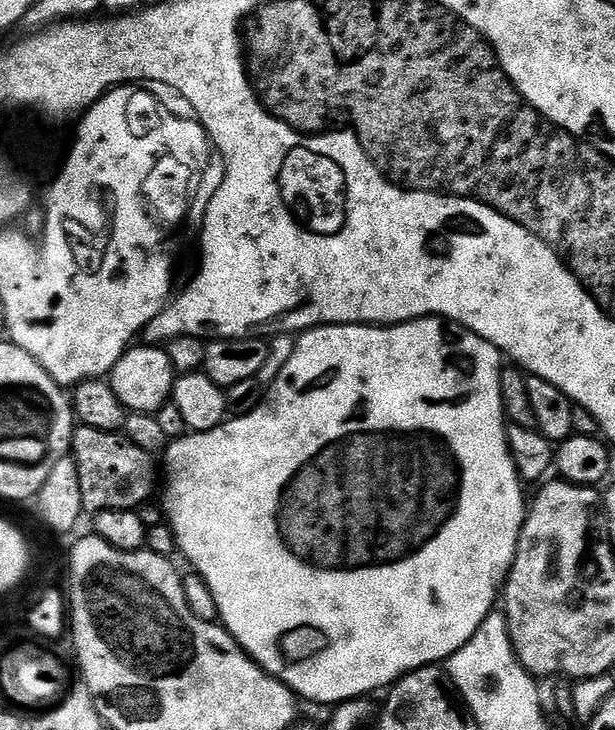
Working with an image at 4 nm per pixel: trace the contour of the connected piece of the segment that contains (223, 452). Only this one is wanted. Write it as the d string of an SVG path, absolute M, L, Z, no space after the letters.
M423 316L417 320L407 320L404 324L391 326L369 326L367 324L327 324L324 328L312 328L308 332L299 333L295 341L293 354L283 366L281 372L274 378L272 384L267 385L264 398L259 406L245 416L234 416L225 419L214 430L209 432L193 432L185 434L180 439L173 439L163 453L164 474L162 470L162 484L164 480L163 513L172 532L176 535L176 546L179 555L184 555L193 564L195 575L201 576L210 586L210 594L214 594L214 602L218 606L220 615L219 623L227 628L231 636L236 639L240 647L260 665L266 669L275 680L281 680L287 688L291 688L297 697L313 700L316 704L330 704L337 706L346 700L356 697L367 697L368 692L375 688L387 689L396 683L402 676L419 668L439 665L453 656L482 626L482 622L497 607L498 597L501 595L504 581L508 579L508 571L516 557L516 547L520 531L524 525L526 515L525 489L522 487L520 476L512 461L508 449L508 430L506 417L502 406L502 390L500 389L500 370L502 367L502 354L493 344L486 342L478 334L466 330L461 324L452 320L444 320L440 316Z

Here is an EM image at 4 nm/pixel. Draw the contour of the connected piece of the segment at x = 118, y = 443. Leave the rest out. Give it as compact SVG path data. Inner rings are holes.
M77 427L72 433L70 455L78 466L85 513L93 516L106 510L136 510L153 497L154 482L158 480L157 471L154 472L155 459L124 434Z

